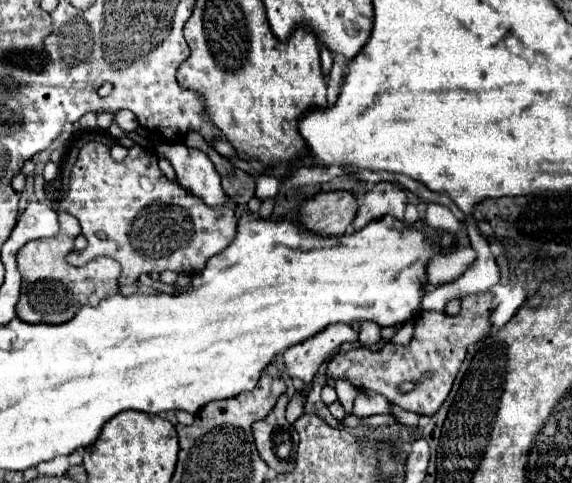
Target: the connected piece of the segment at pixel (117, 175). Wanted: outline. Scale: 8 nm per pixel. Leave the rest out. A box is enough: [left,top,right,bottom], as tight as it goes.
[56,142,238,284]

